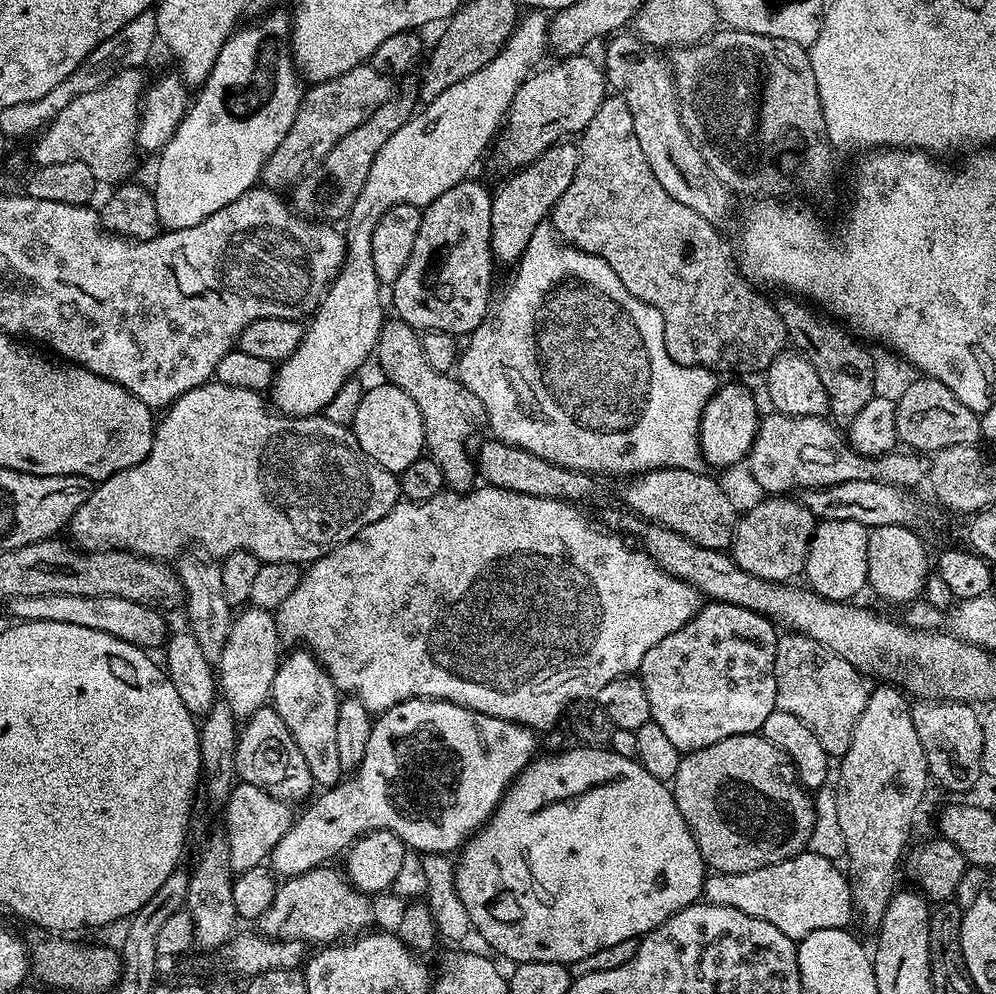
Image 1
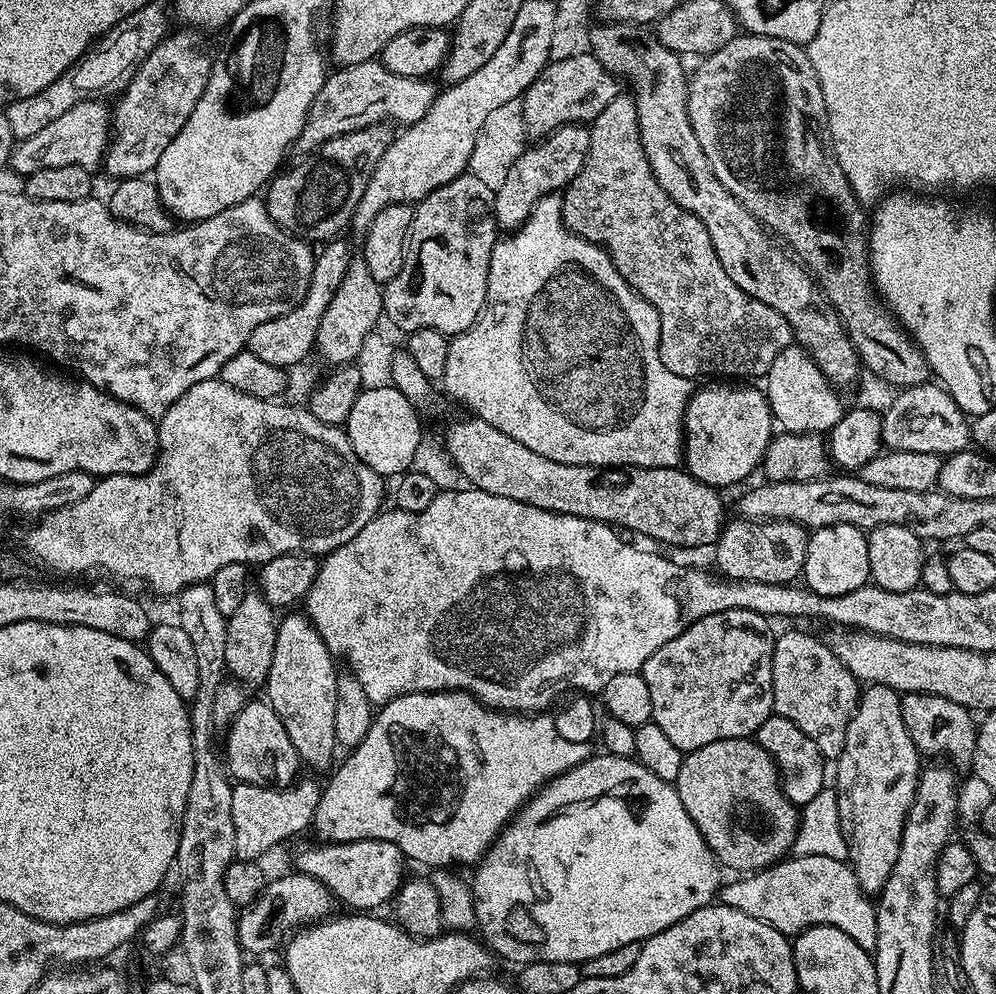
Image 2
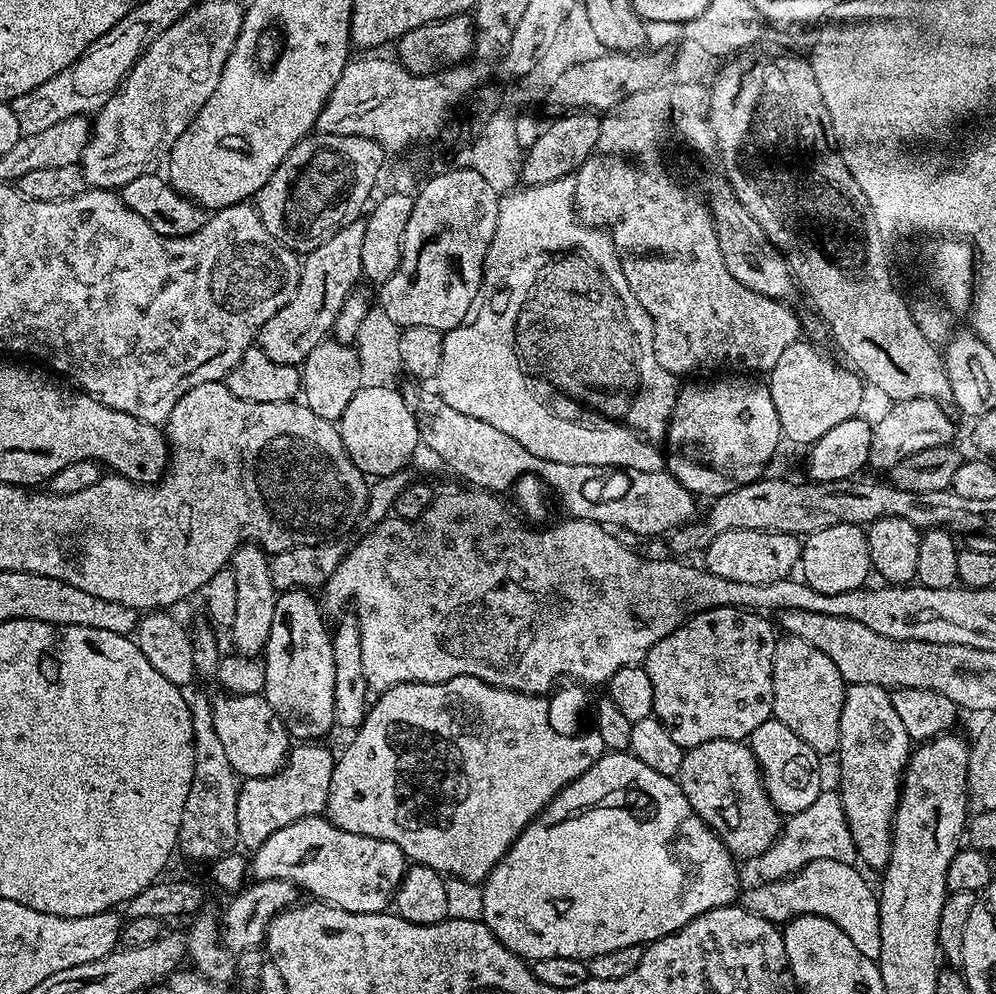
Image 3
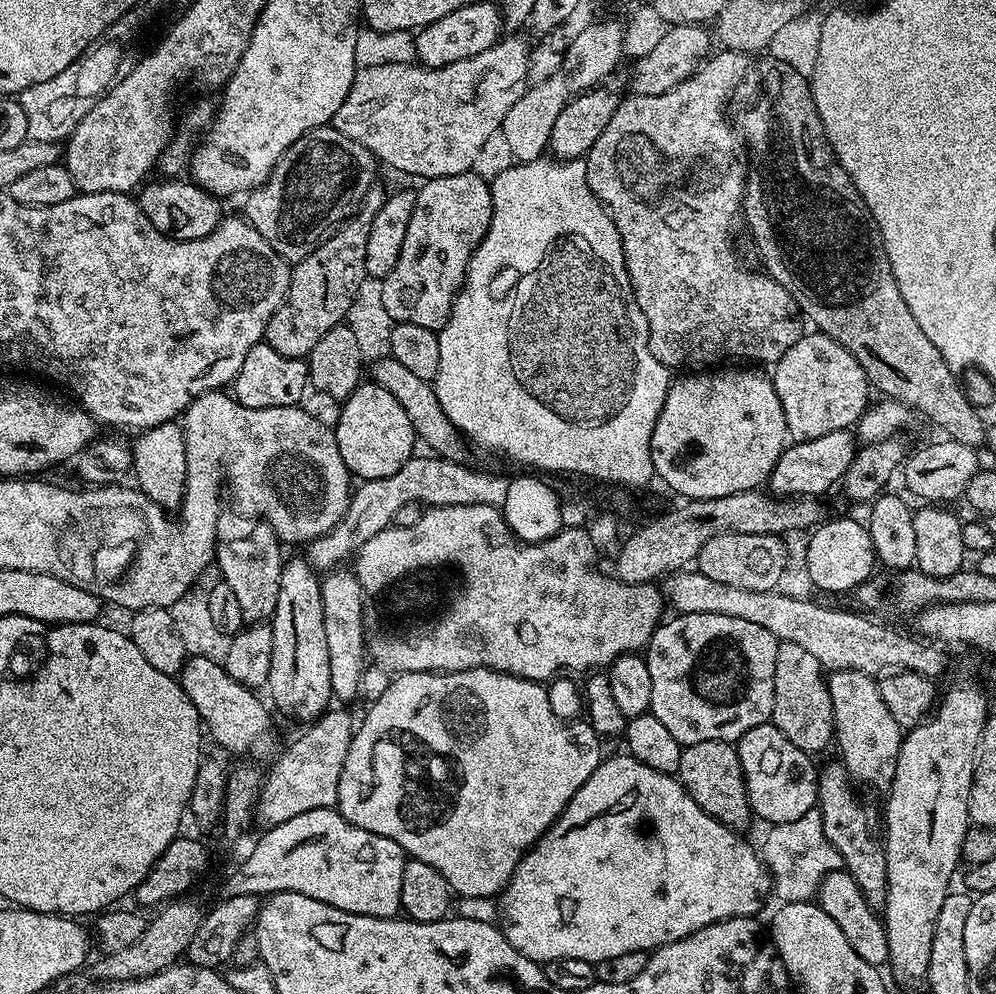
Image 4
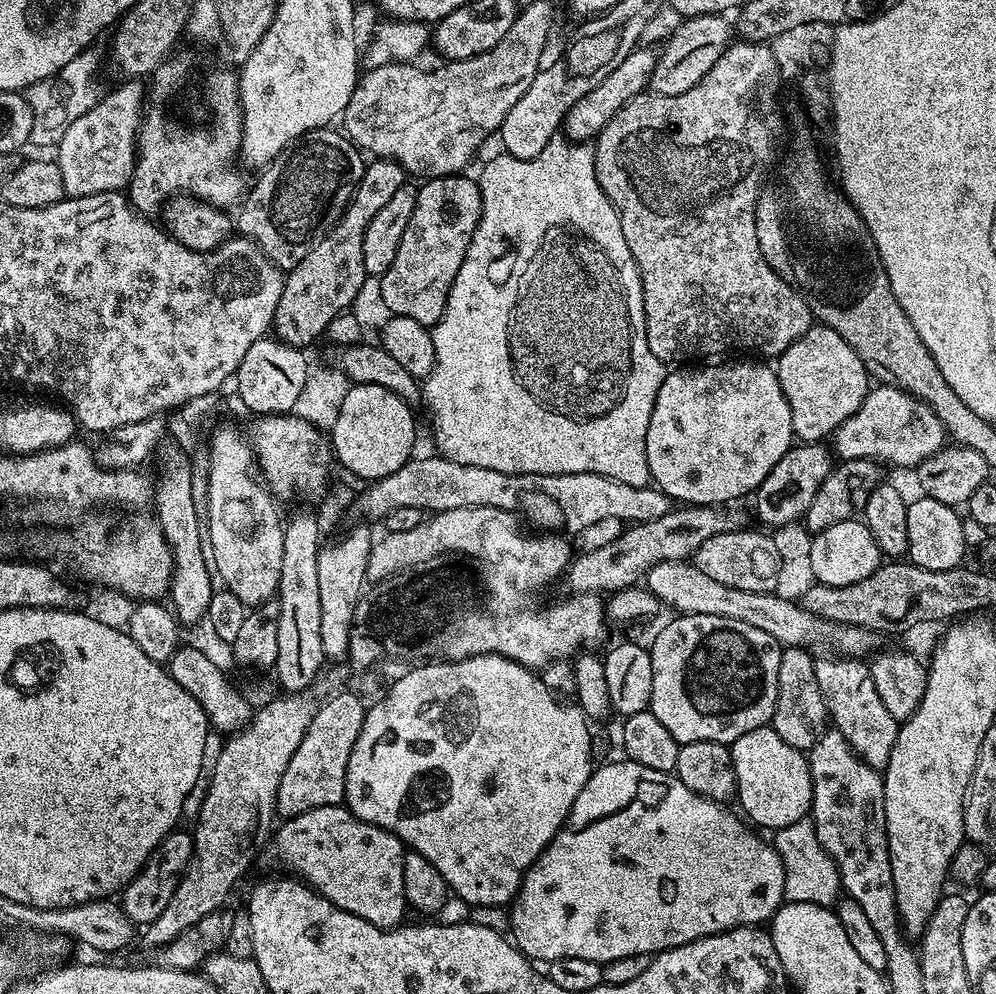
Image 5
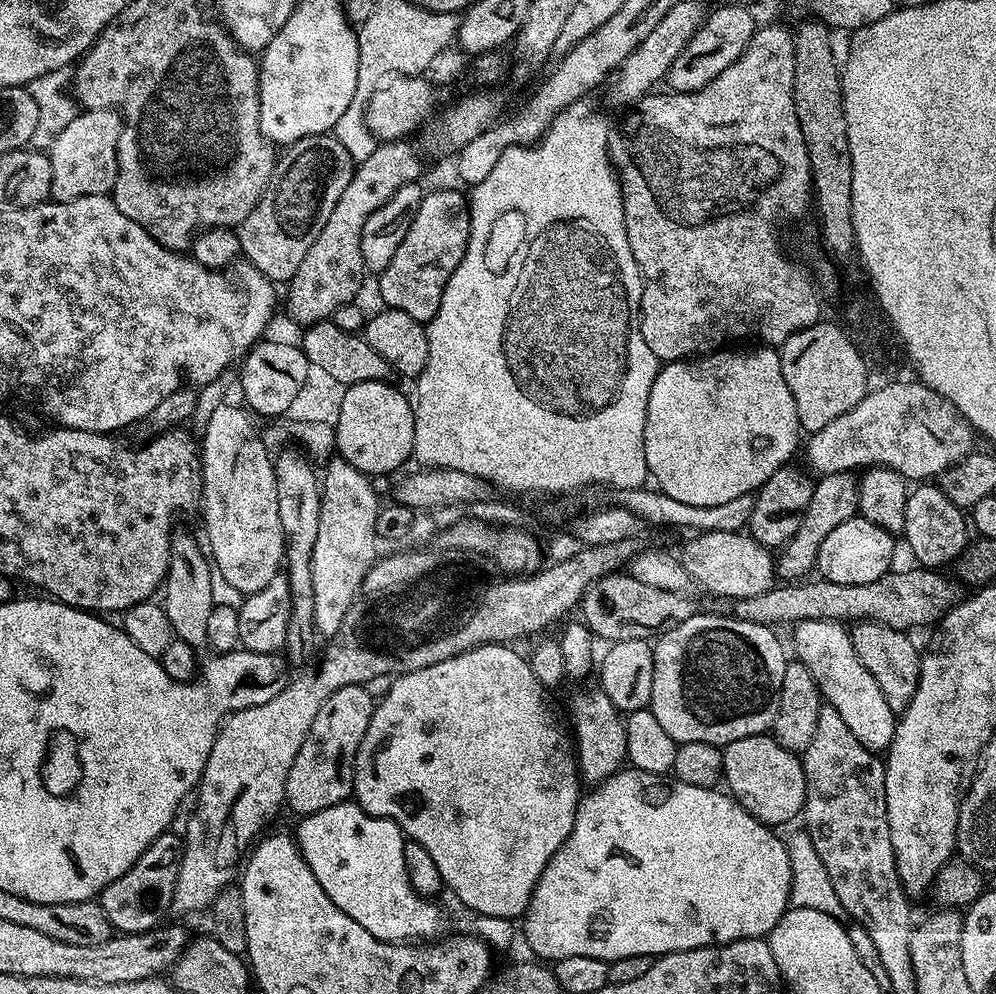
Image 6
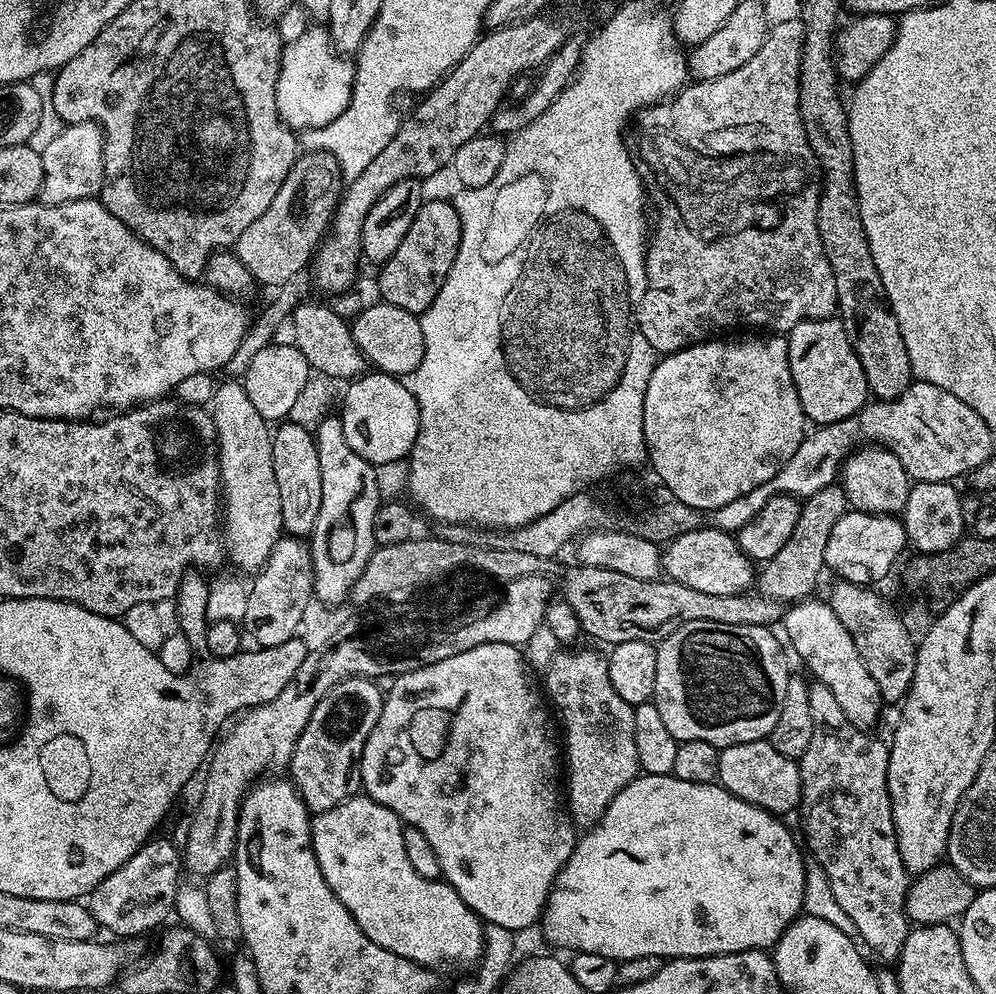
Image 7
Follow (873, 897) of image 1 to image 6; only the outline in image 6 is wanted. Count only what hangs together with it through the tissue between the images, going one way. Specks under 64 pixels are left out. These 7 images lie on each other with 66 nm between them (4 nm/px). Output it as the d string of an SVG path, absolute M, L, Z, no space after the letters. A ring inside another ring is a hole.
M839 620L798 621L791 630L795 659L810 670L823 703L838 710L842 722L850 726L854 738L858 738L862 746L877 754L887 750L894 738L898 716L886 706L886 698L882 698L882 690L878 690L878 682L874 682L870 670L862 666L854 650L851 631Z

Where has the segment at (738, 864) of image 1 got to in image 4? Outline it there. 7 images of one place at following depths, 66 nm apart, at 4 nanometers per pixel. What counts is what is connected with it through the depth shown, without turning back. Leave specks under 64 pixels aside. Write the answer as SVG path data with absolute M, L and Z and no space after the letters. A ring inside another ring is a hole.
M707 740L687 745L680 759L678 779L690 798L694 798L694 802L698 802L706 814L728 828L744 830L742 828L754 820L752 807L748 805L748 787L744 781L740 756L729 741Z

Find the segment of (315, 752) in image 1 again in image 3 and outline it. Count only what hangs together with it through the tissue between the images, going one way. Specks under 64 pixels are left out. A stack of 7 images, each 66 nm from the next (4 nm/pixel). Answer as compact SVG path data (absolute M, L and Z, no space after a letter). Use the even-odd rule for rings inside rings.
M296 589L281 593L276 600L274 618L262 663L265 670L264 700L278 714L286 726L289 737L300 742L312 742L324 738L335 727L334 716L334 656L329 625L324 622L323 609L311 597L307 589Z

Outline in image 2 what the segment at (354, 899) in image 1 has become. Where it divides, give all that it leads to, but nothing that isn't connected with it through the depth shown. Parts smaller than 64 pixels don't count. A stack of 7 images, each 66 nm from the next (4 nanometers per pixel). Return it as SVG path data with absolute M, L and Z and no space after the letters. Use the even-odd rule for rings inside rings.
M289 872L289 876L280 876L277 880L269 879L255 900L239 913L236 922L238 942L249 957L260 958L263 952L272 952L276 947L277 951L297 930L333 915L332 891L321 880L310 878L310 874L305 872Z

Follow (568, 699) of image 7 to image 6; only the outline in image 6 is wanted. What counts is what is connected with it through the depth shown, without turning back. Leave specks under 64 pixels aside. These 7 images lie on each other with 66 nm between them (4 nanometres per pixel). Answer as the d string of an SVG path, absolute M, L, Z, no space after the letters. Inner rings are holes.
M593 690L593 692L573 694L572 728L576 763L580 770L581 781L585 785L597 786L625 767L628 751L626 750L624 716L616 709L614 702L606 698L604 692Z

